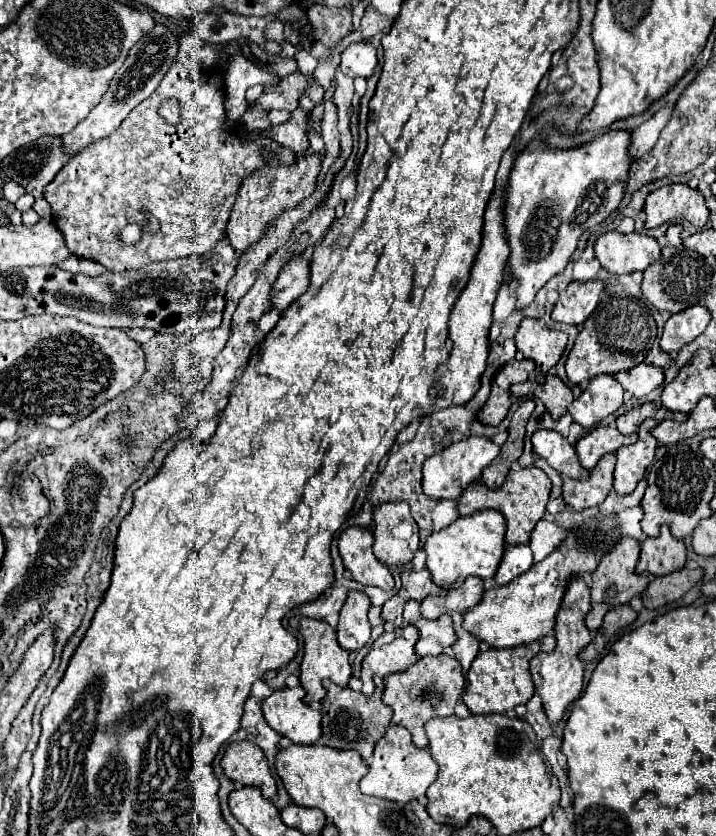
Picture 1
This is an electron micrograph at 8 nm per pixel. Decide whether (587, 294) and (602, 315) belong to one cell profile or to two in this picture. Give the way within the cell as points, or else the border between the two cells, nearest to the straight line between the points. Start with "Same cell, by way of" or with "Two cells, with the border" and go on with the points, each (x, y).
Two cells, with the border (580, 328), (598, 306), (601, 295), (604, 292)

